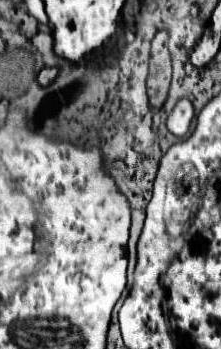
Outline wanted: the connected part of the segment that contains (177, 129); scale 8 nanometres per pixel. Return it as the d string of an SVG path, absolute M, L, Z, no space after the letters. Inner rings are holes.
M180 100L176 104L176 108L172 110L172 114L168 116L168 130L174 134L174 136L186 136L188 130L190 130L190 124L194 120L194 106L190 100Z

